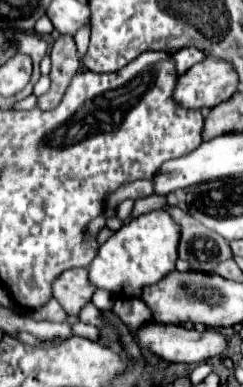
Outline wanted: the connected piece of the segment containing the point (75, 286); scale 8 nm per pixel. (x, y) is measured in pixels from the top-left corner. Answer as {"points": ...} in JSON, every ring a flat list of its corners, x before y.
{"points":[[70,268,54,282,54,298,62,308,76,316,84,304,90,302,96,288,88,284,88,268]]}

